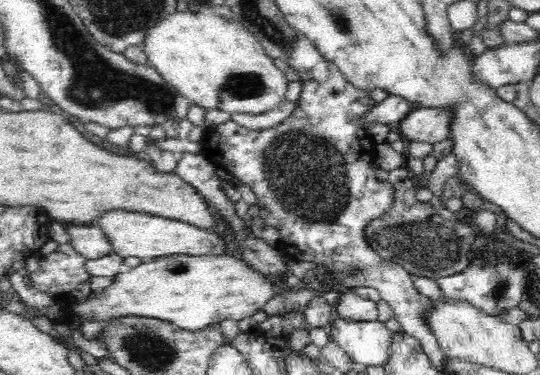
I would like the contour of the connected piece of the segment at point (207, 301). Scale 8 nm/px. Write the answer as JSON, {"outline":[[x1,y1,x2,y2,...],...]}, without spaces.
{"outline":[[226,252,218,255,176,254,154,258,142,261,132,269,123,269,114,278,116,281,102,295,88,296,84,302,74,302,67,311,78,318,80,314,88,314,90,320,100,320,104,326,110,318,137,315,172,322,186,331,202,331,212,323,228,319,239,322,252,317,282,293,320,289,312,271,302,279,291,273,270,279,269,275,254,269,246,260,242,261,240,257]]}

